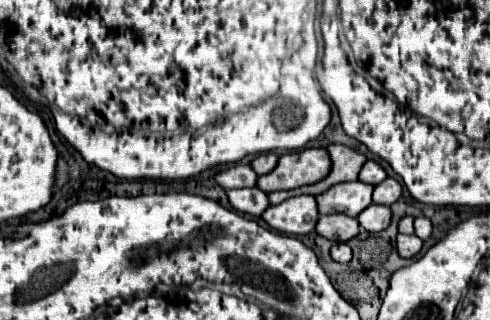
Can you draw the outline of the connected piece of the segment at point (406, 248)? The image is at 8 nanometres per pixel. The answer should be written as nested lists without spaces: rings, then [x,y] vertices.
[[[398,235],[398,253],[404,259],[412,259],[420,253],[422,241],[416,235]]]

